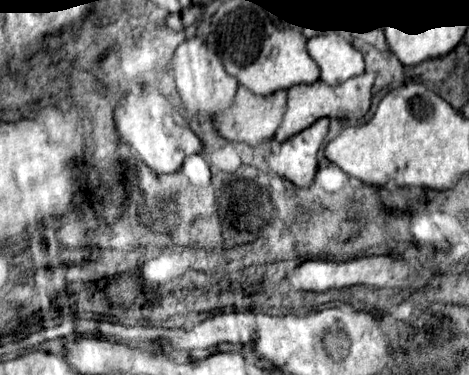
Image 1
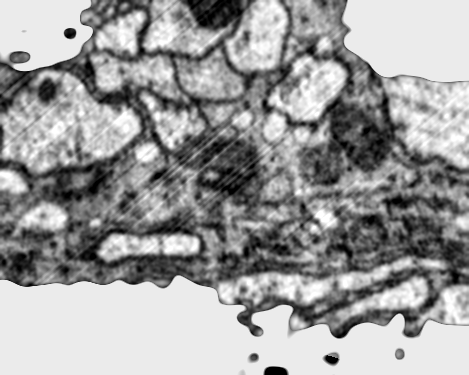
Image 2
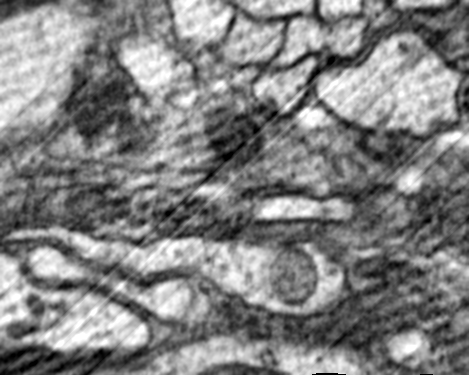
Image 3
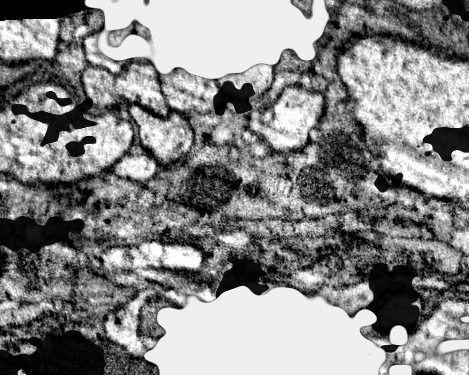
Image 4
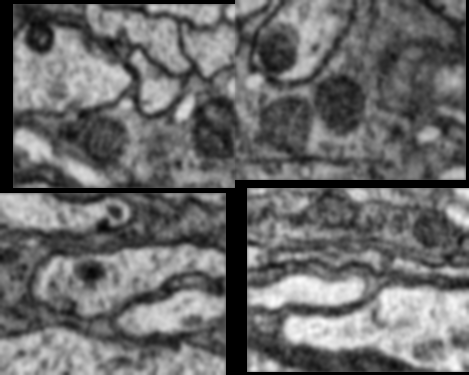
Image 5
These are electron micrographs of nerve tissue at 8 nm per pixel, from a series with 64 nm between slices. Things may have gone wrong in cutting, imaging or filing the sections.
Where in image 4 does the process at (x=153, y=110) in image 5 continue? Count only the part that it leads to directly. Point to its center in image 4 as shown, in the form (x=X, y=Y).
(x=168, y=140)

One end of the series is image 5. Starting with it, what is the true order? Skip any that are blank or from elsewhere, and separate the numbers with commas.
5, 1, 2, 3, 4

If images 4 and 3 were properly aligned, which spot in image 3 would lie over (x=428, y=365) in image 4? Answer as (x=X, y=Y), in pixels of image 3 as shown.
(x=20, y=319)

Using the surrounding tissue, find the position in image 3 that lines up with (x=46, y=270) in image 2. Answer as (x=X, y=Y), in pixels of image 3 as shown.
(x=415, y=232)

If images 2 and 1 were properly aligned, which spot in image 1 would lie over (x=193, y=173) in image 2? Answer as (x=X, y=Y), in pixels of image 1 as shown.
(x=284, y=208)

